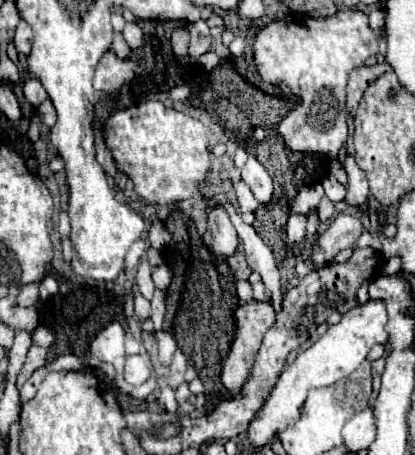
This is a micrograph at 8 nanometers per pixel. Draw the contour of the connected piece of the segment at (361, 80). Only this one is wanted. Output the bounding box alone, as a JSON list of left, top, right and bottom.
[347,63,391,115]

